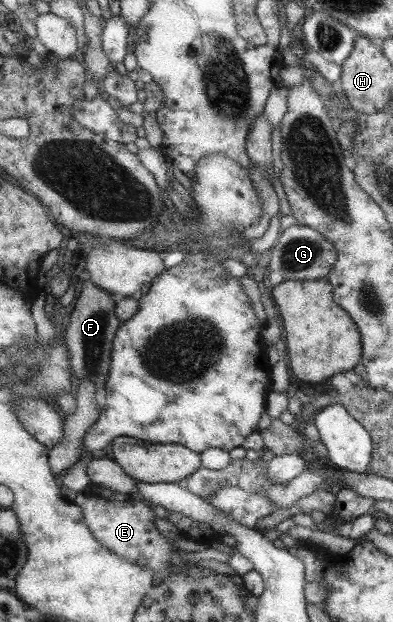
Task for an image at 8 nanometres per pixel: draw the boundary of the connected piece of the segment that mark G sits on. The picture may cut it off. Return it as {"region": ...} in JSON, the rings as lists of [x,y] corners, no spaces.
{"region":[[[295,224],[280,230],[276,241],[270,248],[268,270],[278,270],[284,280],[318,279],[327,277],[337,260],[337,253],[332,242],[321,236],[315,229]]]}

